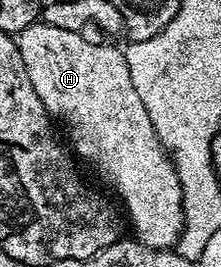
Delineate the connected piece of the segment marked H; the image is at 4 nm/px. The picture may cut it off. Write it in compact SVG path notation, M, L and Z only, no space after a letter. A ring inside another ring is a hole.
M36 20L16 34L20 58L24 58L28 78L32 78L32 86L36 94L40 94L40 102L44 102L46 111L60 124L62 120L70 135L68 144L73 155L79 161L87 160L94 164L95 170L118 191L119 198L126 203L126 212L130 215L130 224L135 232L133 235L138 243L157 250L173 249L184 224L182 187L174 163L158 141L152 118L148 118L148 110L144 110L140 94L136 94L136 86L132 86L132 74L128 74L125 51L121 47L113 48L110 44L93 44L88 37L41 20Z

